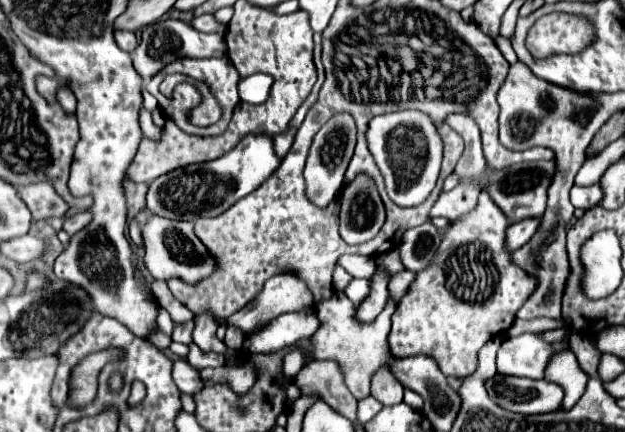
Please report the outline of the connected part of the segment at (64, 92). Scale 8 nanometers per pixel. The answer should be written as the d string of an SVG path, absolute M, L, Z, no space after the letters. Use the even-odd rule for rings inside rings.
M61 86L61 88L57 90L57 102L63 106L65 112L71 112L71 114L75 112L75 96L73 96L71 88Z

